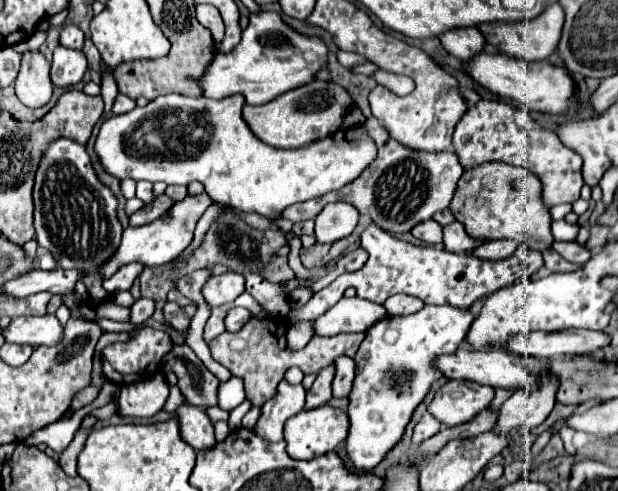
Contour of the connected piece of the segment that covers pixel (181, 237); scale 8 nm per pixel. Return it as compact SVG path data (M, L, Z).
M201 193L197 197L185 197L183 201L175 203L173 209L169 211L167 217L161 217L153 223L147 223L147 225L141 225L141 227L127 227L123 231L123 241L121 241L121 247L117 249L117 253L99 269L99 275L103 275L105 279L111 277L121 265L125 263L133 263L133 261L139 261L147 267L153 267L153 265L163 265L163 263L169 263L173 259L177 259L193 241L193 233L195 233L195 225L197 221L201 219L201 215L205 213L205 209L211 205L211 199Z

